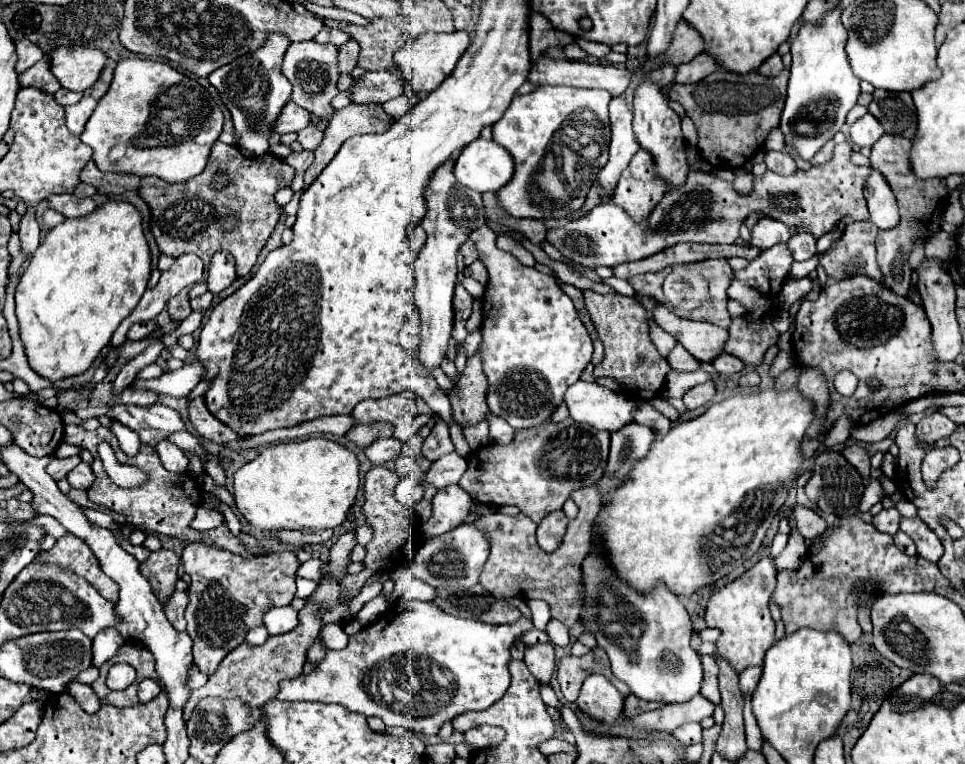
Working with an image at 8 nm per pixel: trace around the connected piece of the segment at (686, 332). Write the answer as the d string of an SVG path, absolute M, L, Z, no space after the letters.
M663 305L657 307L653 319L701 363L713 361L723 351L723 345L729 337L727 329L721 329L713 323L681 319L671 311L667 311Z

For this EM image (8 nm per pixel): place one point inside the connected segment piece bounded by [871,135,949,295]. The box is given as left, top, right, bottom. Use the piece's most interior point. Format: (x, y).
(890, 155)

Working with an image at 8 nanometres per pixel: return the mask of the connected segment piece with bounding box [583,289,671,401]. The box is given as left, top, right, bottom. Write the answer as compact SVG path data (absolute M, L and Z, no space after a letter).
M585 289L583 295L585 295L585 305L591 315L591 321L605 347L603 361L599 365L595 365L595 371L593 371L595 377L601 377L601 375L613 377L625 389L629 389L633 397L647 399L647 401L655 399L671 367L659 355L657 347L653 345L653 341L649 337L647 311L633 297L623 297L619 293L597 295L597 293Z

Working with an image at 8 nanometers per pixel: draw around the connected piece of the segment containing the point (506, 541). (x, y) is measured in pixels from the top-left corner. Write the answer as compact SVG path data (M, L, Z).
M583 487L575 489L571 499L579 505L579 515L575 521L567 525L565 539L561 547L553 553L543 553L535 541L537 523L533 523L527 515L505 515L505 513L489 513L479 515L473 525L489 537L491 553L481 573L481 585L493 593L495 597L519 597L519 599L543 599L551 605L551 615L571 627L579 619L579 595L581 595L581 561L589 553L589 531L591 523L599 513L599 493L597 489Z

